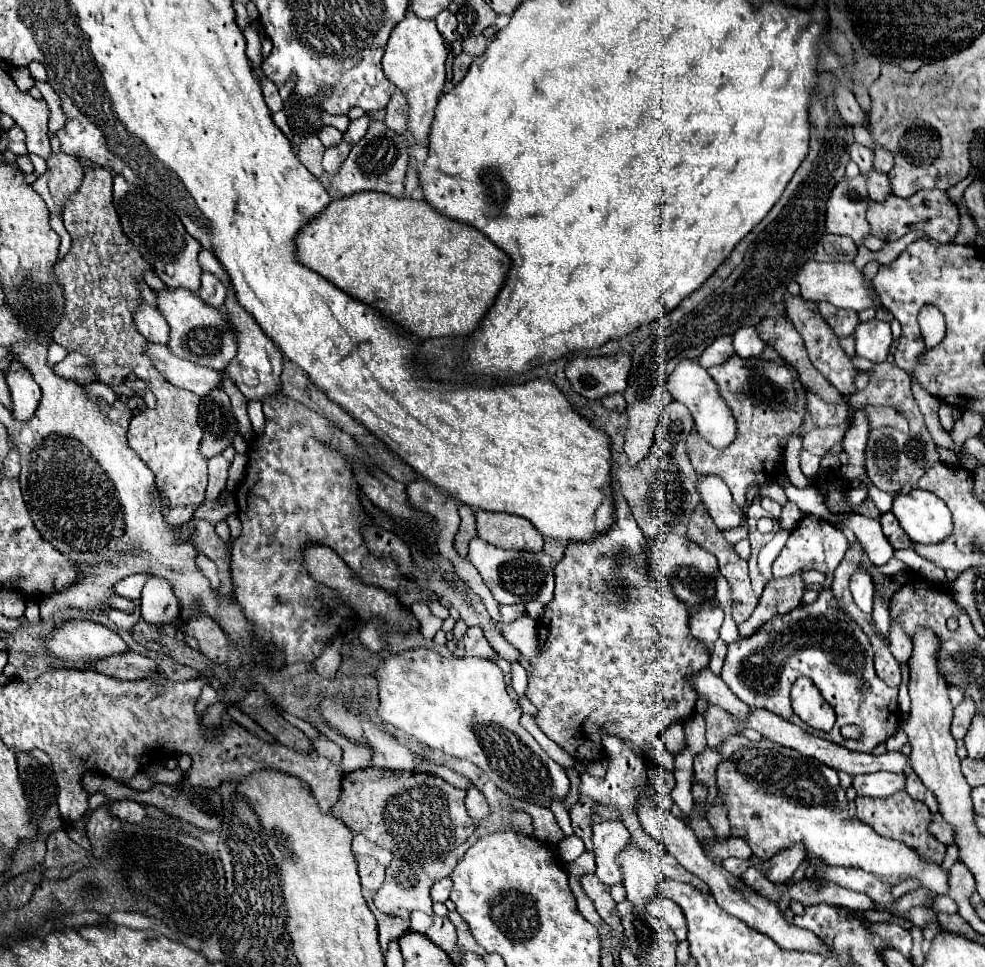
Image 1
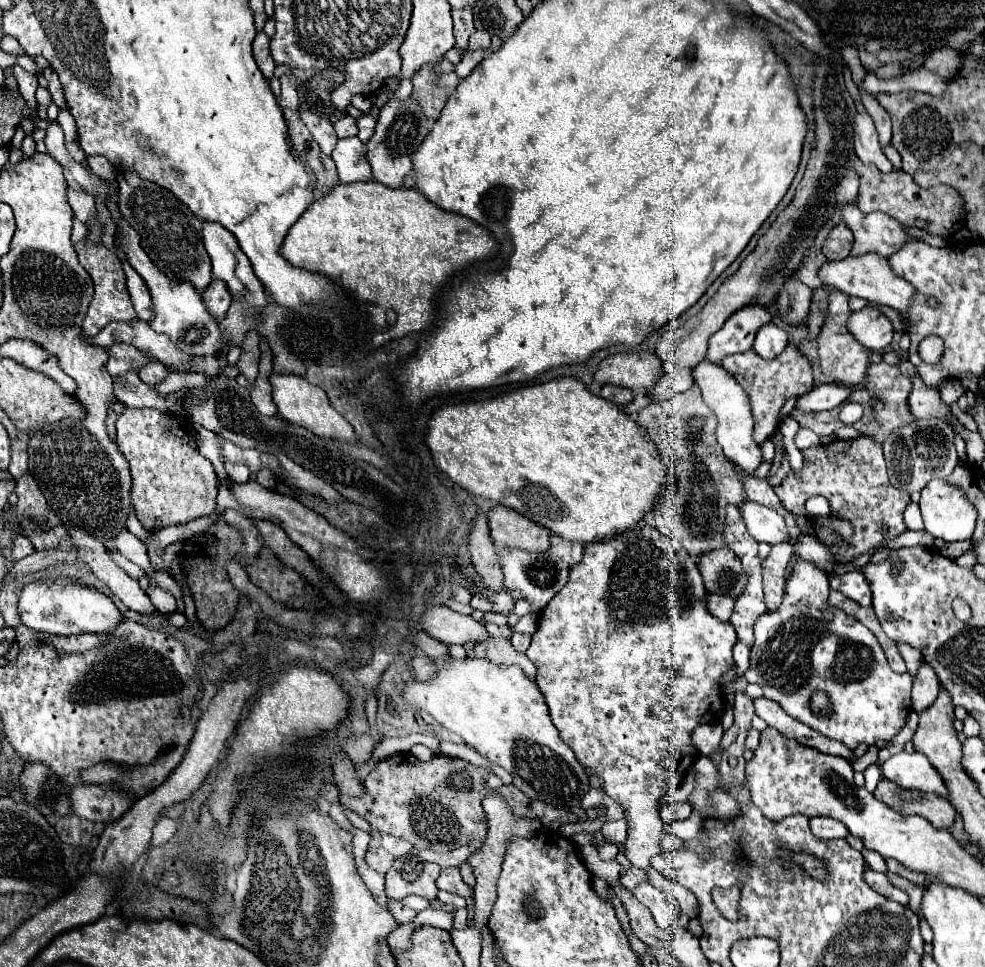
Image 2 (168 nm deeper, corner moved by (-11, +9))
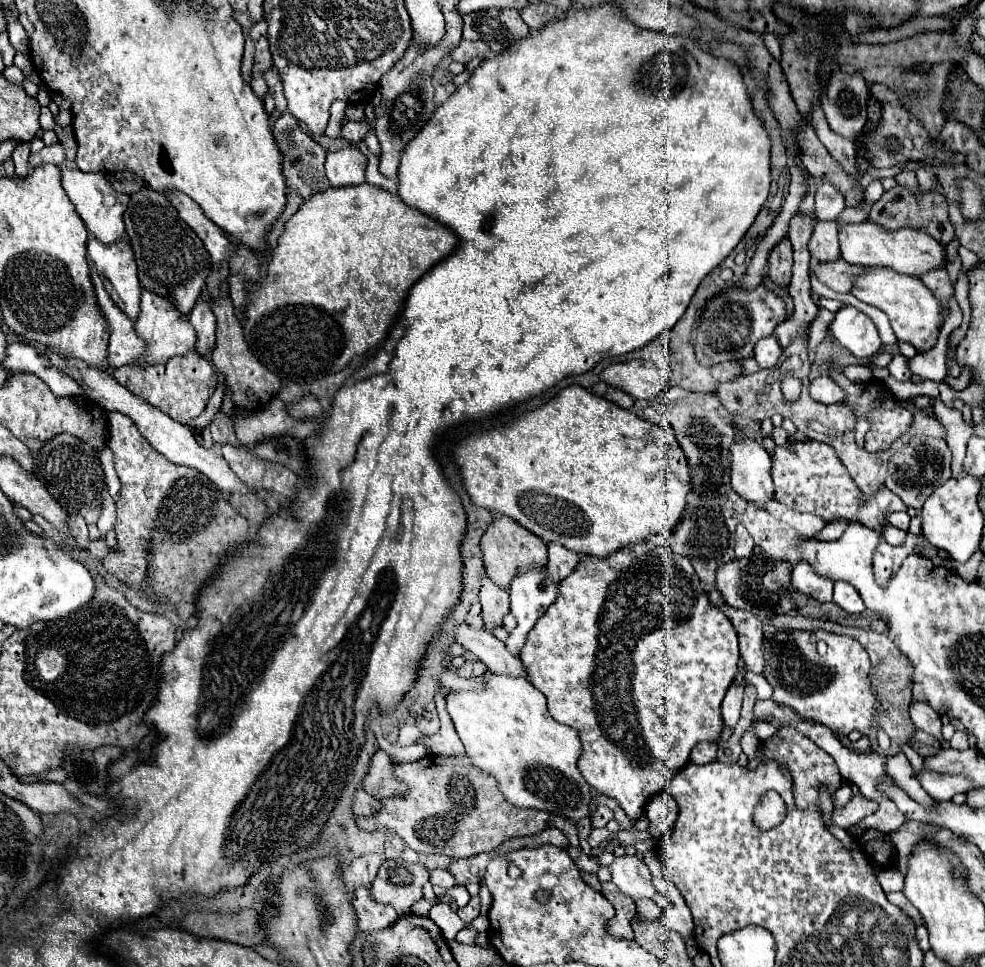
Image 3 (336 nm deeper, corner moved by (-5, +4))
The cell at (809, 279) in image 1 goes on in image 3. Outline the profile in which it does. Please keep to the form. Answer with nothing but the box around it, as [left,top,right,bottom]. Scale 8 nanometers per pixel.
[850,267,942,351]

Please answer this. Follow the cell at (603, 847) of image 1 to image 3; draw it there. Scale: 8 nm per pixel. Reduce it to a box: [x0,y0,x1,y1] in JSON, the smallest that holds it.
[588,829,612,847]

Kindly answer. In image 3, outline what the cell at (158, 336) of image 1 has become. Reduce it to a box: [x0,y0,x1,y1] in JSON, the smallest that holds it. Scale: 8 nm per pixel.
[88,239,140,321]

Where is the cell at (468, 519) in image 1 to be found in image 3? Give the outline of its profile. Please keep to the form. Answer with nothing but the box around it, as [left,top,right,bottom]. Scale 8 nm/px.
[480,575,510,631]

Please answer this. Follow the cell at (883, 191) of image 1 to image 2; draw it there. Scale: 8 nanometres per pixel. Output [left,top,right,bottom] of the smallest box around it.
[854,112,892,172]

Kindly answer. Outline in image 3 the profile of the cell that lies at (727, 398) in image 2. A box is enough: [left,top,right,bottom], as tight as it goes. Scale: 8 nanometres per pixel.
[730,425,774,507]

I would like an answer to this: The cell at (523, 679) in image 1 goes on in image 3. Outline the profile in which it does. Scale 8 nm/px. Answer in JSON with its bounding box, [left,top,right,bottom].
[506,569,558,655]

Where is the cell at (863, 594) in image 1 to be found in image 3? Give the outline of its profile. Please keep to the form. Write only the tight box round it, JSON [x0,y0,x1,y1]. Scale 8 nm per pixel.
[834,581,866,613]

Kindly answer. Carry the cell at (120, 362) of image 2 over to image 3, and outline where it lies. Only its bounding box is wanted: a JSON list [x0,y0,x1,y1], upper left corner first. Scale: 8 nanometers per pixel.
[112,351,216,425]

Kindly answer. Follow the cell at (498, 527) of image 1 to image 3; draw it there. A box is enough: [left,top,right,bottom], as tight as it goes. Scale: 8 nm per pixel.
[480,515,548,589]

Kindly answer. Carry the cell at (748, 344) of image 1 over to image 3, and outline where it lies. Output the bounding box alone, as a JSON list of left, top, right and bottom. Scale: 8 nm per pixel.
[754,335,782,369]

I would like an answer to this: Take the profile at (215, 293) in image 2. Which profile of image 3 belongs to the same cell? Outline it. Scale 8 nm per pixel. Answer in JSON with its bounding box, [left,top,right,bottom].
[190,301,216,355]

